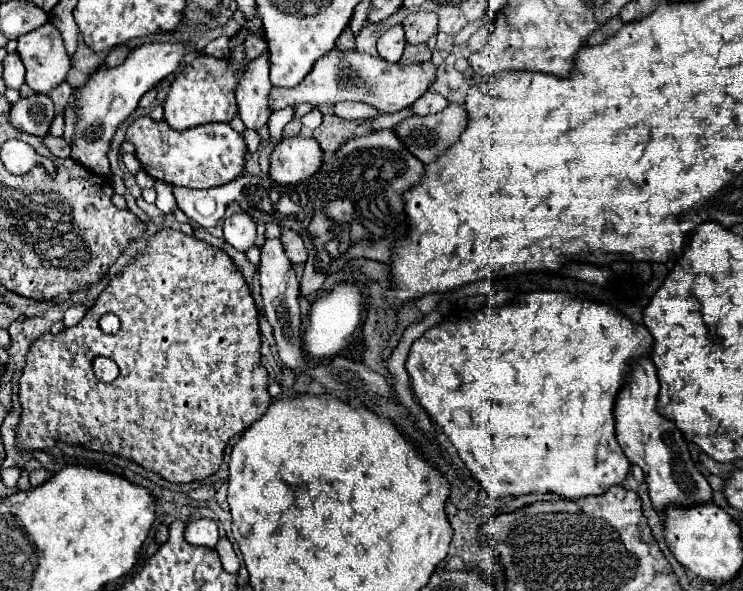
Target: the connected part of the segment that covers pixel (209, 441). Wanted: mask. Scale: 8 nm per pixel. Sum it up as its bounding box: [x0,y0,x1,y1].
[16,228,270,484]

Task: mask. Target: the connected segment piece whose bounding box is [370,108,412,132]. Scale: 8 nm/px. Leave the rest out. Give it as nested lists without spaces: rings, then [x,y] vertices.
[[[404,108],[402,112],[396,112],[396,114],[378,114],[378,116],[372,116],[370,118],[370,128],[372,128],[372,132],[394,128],[394,124],[402,122],[408,116],[412,116],[412,112],[408,108]]]

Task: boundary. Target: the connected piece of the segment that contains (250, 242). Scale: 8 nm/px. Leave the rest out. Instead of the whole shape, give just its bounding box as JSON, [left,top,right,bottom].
[224,212,256,252]

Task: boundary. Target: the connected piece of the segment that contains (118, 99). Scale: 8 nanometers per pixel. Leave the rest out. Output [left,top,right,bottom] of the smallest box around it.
[70,42,196,176]

